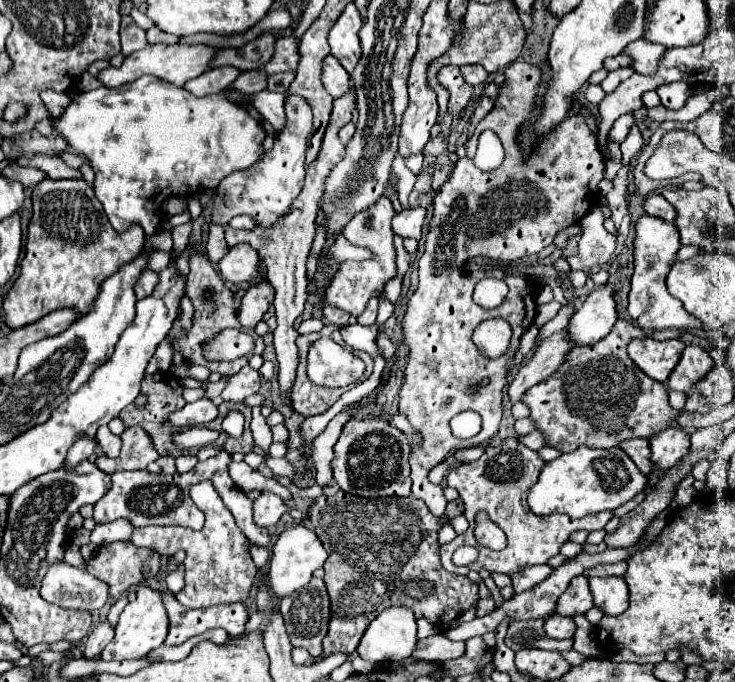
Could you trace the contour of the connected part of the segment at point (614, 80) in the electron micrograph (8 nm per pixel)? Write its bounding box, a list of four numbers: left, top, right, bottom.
[601,67,633,93]

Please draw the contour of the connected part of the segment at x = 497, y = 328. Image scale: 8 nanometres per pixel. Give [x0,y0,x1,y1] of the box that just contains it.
[473,319,511,357]

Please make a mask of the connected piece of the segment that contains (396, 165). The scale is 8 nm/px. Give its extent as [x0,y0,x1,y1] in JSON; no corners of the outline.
[392,153,417,209]

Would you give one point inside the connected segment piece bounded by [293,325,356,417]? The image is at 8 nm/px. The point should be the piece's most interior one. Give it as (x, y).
(308, 399)

